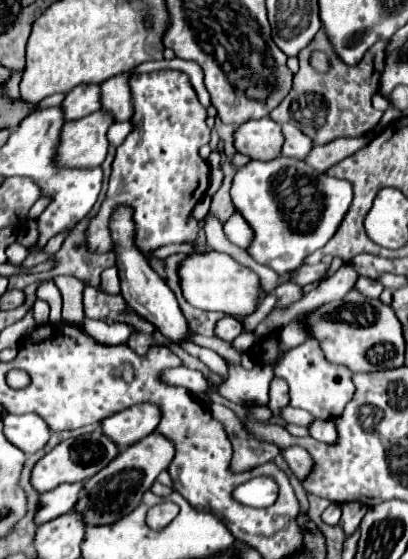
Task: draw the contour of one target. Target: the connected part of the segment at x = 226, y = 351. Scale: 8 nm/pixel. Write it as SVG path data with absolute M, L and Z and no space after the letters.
M193 334L189 338L189 341L199 346L212 349L227 362L241 365L241 354L234 349L231 343L225 342L216 336L205 337L199 334Z

